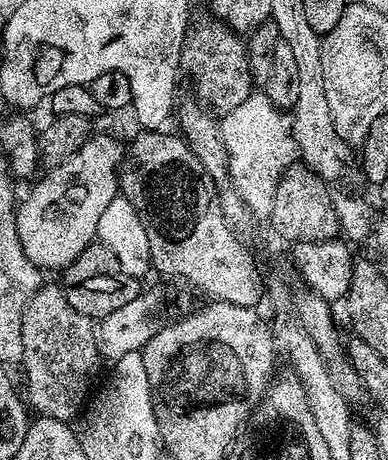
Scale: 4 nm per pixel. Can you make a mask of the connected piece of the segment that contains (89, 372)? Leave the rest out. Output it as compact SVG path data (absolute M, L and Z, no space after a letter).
M41 284L35 295L29 299L27 307L24 308L20 361L22 366L24 365L24 385L28 388L26 401L33 414L71 422L72 416L76 412L77 416L85 408L86 402L97 384L96 376L99 375L100 364L102 364L100 346L96 343L96 325L93 318L74 311L74 307L70 307L70 303L66 303L66 295L59 284Z

